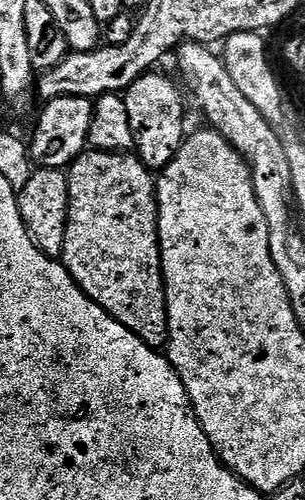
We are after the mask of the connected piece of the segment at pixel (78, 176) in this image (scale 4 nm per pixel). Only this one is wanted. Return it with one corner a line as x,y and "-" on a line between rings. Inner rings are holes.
89,148
73,161
72,166
68,167
67,177
69,180
69,219
60,261
65,263
67,272
79,284
81,291
91,300
95,300
95,304
99,304
112,318
119,320
123,328
135,332
135,336
139,336
139,340
143,340
148,346
164,347
169,340
169,304
165,300
165,271
161,268
161,236
157,233
157,183
154,171
148,170
136,153

